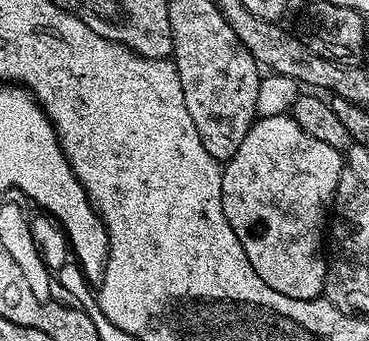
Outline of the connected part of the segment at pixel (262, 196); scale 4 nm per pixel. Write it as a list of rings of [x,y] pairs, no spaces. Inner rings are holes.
[[[291,115],[262,117],[253,121],[246,139],[242,139],[242,147],[238,147],[223,166],[222,211],[230,227],[234,227],[234,235],[238,235],[238,243],[242,243],[246,259],[250,259],[250,267],[254,267],[262,283],[266,283],[266,287],[274,287],[278,295],[313,301],[324,292],[324,276],[328,274],[326,222],[330,217],[341,168],[341,150],[306,135]]]

